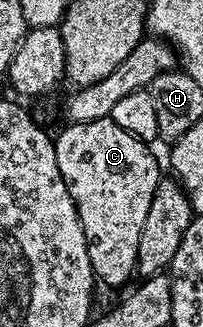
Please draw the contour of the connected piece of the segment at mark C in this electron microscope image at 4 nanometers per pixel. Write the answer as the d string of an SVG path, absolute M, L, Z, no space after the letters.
M111 117L102 118L101 120L93 120L92 122L72 122L64 125L64 127L64 130L59 134L59 138L57 134L57 137L54 139L55 151L57 152L57 168L61 168L61 176L65 180L65 184L73 196L73 204L77 208L77 216L81 220L81 228L85 232L91 273L98 279L98 281L100 278L100 280L107 286L124 285L123 287L126 287L128 285L126 282L130 280L131 273L134 275L139 265L137 246L141 240L141 228L145 228L145 216L149 216L149 204L153 204L153 192L161 180L161 174L159 174L159 162L155 159L155 154L151 151L152 147L148 145L148 143L142 142L139 138L135 138L129 132L125 132L125 128L121 128L117 125Z

